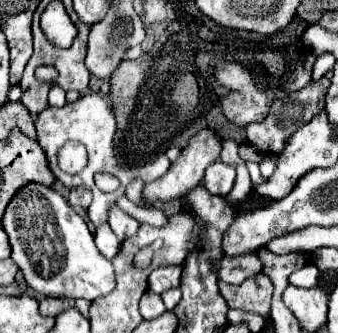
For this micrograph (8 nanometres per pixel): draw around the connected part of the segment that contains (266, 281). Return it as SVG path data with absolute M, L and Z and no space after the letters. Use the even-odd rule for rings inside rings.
M265 273L251 275L241 285L229 285L219 281L219 289L231 309L245 309L263 317L267 317L271 311L273 283Z

